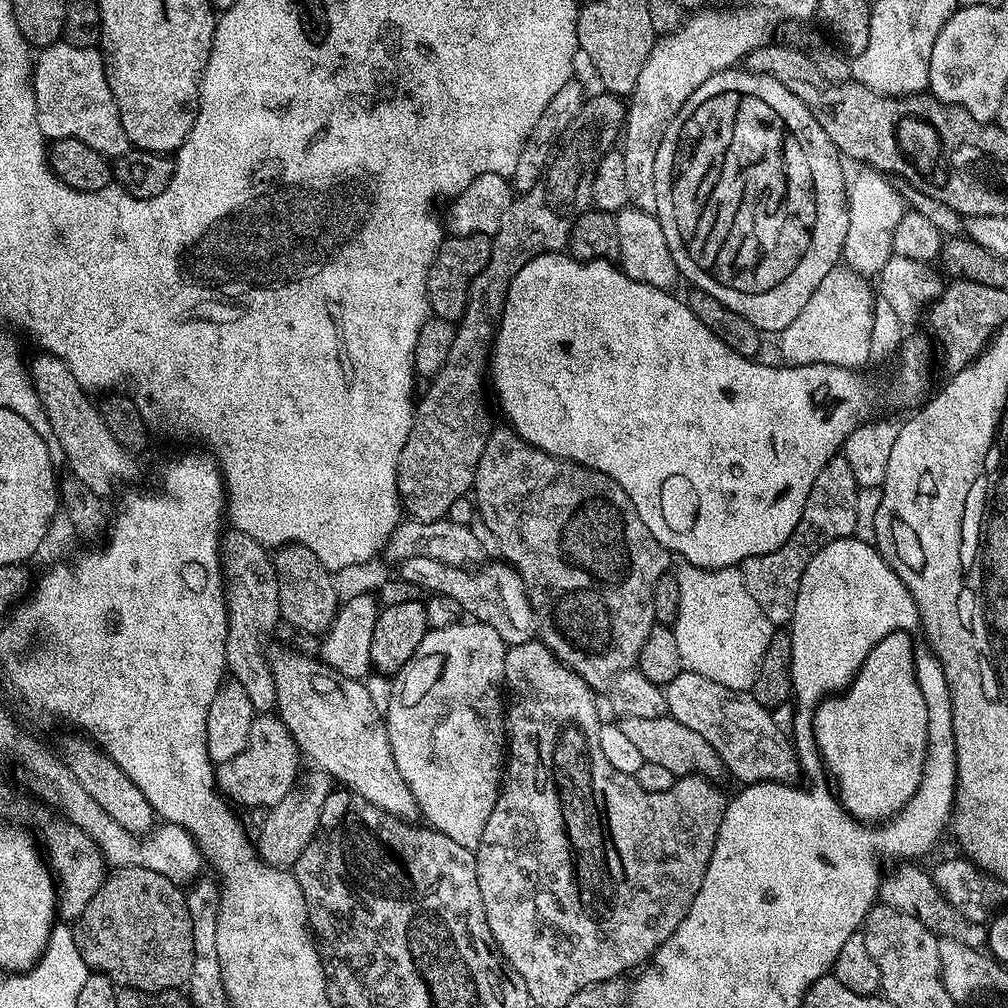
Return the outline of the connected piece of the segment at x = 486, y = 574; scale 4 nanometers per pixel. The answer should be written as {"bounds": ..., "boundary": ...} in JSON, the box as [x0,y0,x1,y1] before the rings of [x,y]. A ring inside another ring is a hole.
{"bounds":[398,556,534,645],"boundary":[[[419,556],[399,561],[398,576],[399,579],[410,582],[411,585],[420,586],[426,594],[454,598],[454,602],[458,602],[461,613],[468,615],[469,612],[472,615],[469,617],[473,621],[498,630],[505,645],[521,644],[533,639],[534,617],[522,578],[507,562],[488,563],[479,570],[469,570],[467,567],[456,568],[453,564],[438,562],[429,556]]]}

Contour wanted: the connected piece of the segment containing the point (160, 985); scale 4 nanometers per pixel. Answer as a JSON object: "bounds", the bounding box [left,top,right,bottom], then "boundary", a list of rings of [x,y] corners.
{"bounds":[74,868,194,992],"boundary":[[[117,868],[109,871],[104,877],[104,885],[90,898],[90,906],[82,910],[80,919],[75,921],[74,931],[76,934],[76,945],[86,962],[86,966],[92,972],[101,972],[103,976],[109,976],[113,984],[120,988],[133,988],[143,992],[170,992],[180,990],[185,987],[190,978],[190,966],[194,966],[194,926],[190,922],[190,910],[186,906],[186,895],[182,891],[181,885],[170,882],[170,878],[162,878],[154,870],[145,868]]]}

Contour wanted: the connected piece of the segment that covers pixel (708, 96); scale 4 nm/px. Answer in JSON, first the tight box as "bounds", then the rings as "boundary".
{"bounds":[654,66,848,334],"boundary":[[[733,66],[723,72],[715,72],[678,110],[678,114],[666,126],[662,146],[658,146],[658,159],[654,161],[654,190],[658,190],[658,206],[654,215],[660,219],[662,234],[666,234],[666,246],[670,246],[670,254],[676,263],[676,271],[692,283],[693,289],[710,294],[710,298],[718,298],[722,306],[734,310],[734,314],[742,314],[746,322],[750,322],[761,334],[779,334],[802,314],[802,308],[810,299],[810,294],[821,285],[822,278],[841,263],[844,255],[844,243],[848,233],[848,189],[846,175],[842,165],[840,152],[826,138],[826,130],[818,126],[818,118],[810,114],[804,100],[798,94],[790,94],[782,82],[764,72],[750,72]]]}

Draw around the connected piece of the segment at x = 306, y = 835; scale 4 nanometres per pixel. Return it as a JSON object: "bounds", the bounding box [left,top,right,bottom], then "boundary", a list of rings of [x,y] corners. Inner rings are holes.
{"bounds":[254,770,334,869],"boundary":[[[312,770],[306,776],[298,790],[289,792],[286,798],[282,798],[282,802],[267,809],[265,816],[268,817],[260,828],[260,837],[255,837],[254,847],[260,859],[271,868],[291,869],[298,862],[302,850],[306,850],[308,843],[322,827],[324,803],[333,795],[334,781],[331,776],[319,770]]]}

